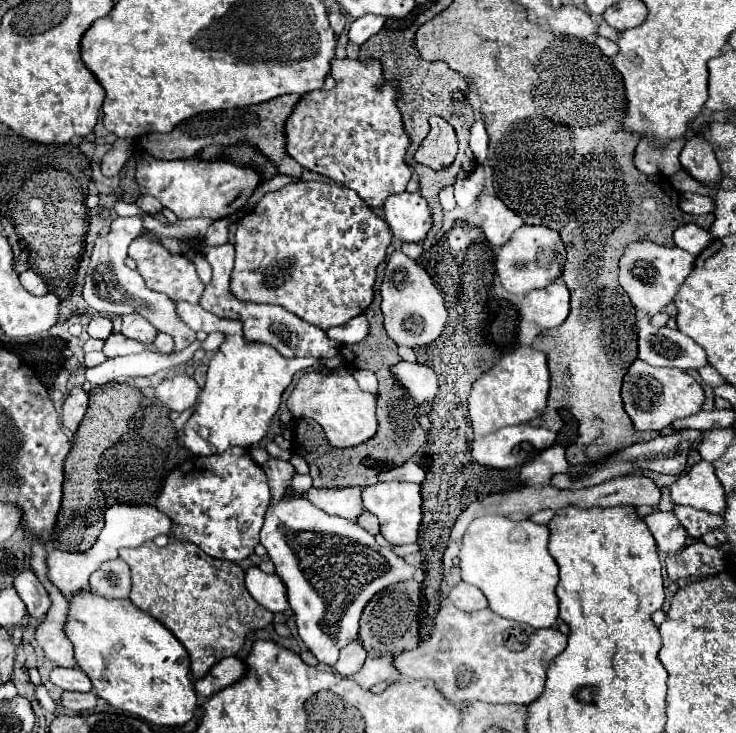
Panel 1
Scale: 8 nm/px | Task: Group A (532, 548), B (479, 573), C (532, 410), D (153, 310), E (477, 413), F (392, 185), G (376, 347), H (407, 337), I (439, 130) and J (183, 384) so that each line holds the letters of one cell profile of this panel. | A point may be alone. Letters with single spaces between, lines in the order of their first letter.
A B
C E
D
F
G
H
I
J

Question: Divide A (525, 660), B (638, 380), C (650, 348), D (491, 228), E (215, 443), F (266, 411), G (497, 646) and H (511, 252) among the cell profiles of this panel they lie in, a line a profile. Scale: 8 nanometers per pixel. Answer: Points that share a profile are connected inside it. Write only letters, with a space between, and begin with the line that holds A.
A G
B
C
D
E F
H

